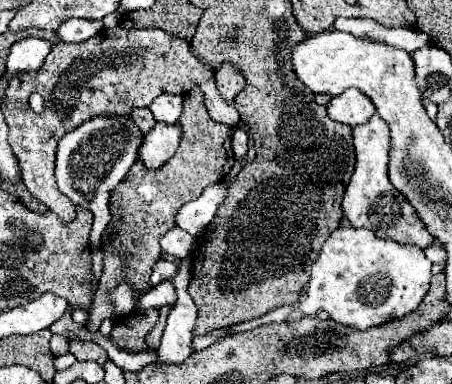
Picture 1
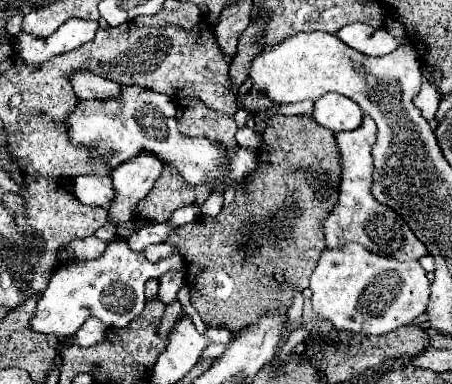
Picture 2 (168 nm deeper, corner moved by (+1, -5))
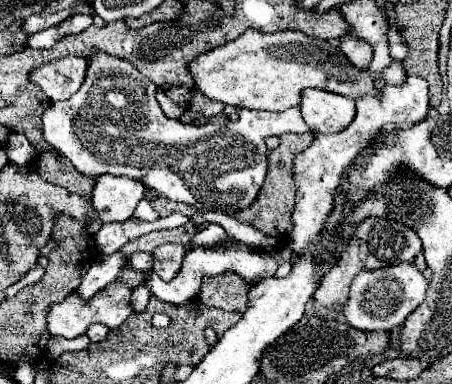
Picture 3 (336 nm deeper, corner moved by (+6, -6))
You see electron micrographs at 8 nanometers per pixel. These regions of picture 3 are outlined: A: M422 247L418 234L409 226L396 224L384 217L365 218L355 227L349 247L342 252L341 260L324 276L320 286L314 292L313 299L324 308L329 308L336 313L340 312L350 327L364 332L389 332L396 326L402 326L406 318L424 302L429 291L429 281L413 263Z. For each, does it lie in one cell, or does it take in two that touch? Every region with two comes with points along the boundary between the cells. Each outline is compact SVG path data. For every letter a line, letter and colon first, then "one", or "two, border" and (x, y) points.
A: two, border (412, 263), (403, 261), (375, 270), (362, 270), (352, 280), (348, 298), (340, 311)

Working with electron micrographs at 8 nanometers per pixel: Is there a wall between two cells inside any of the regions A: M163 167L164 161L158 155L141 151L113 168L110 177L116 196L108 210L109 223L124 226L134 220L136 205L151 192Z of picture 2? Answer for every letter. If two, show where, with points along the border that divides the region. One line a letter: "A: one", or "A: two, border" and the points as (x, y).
A: one

